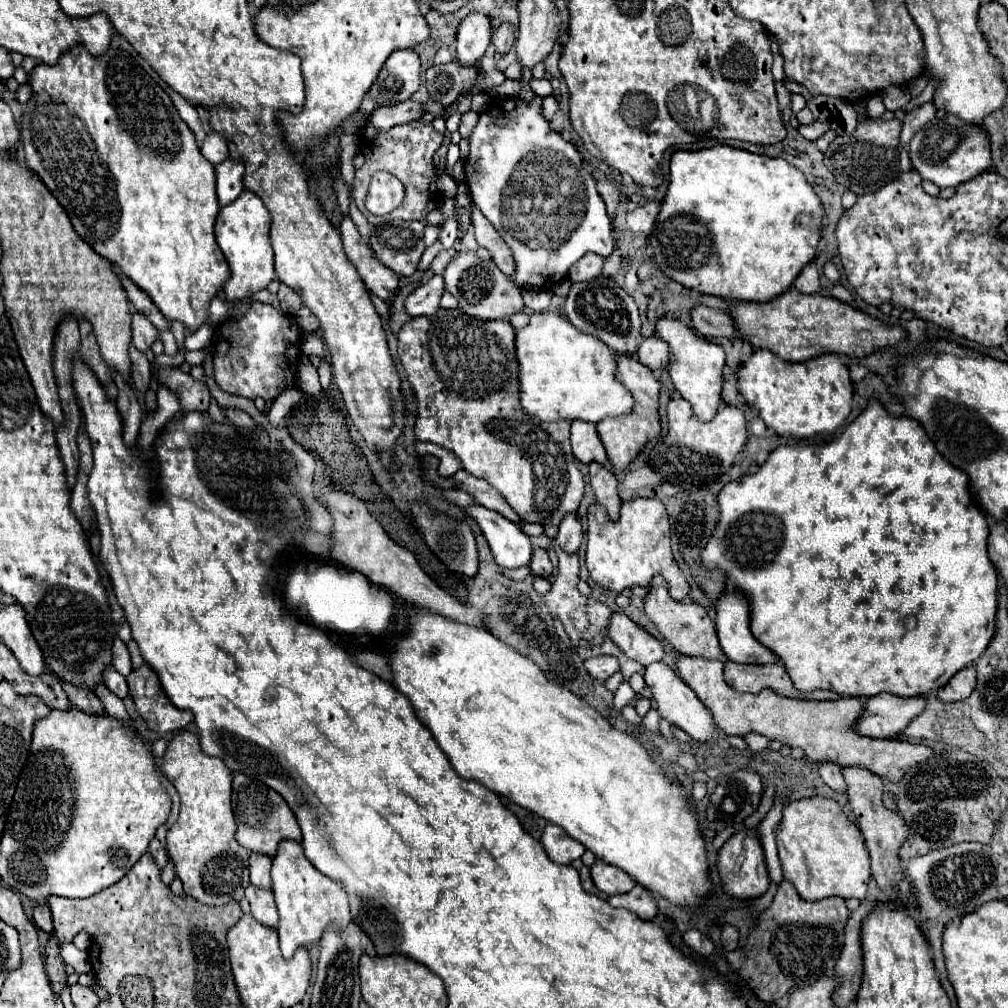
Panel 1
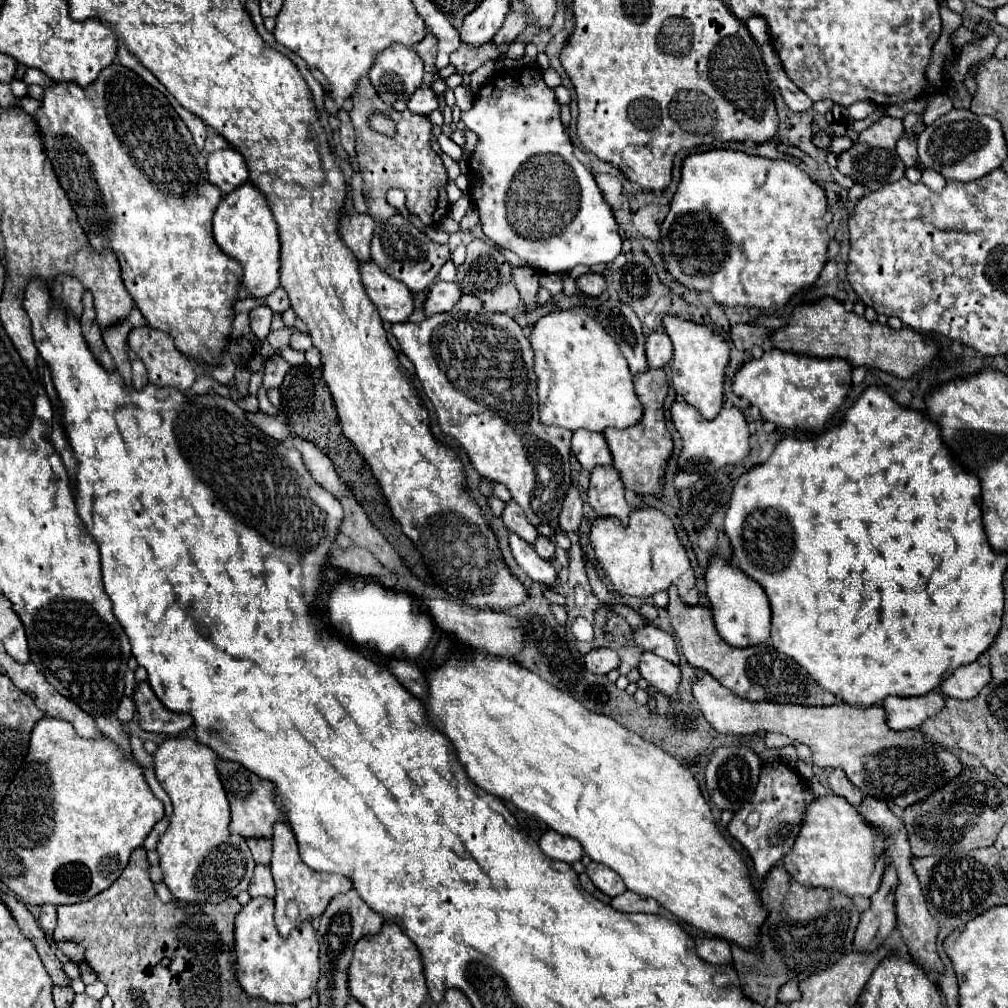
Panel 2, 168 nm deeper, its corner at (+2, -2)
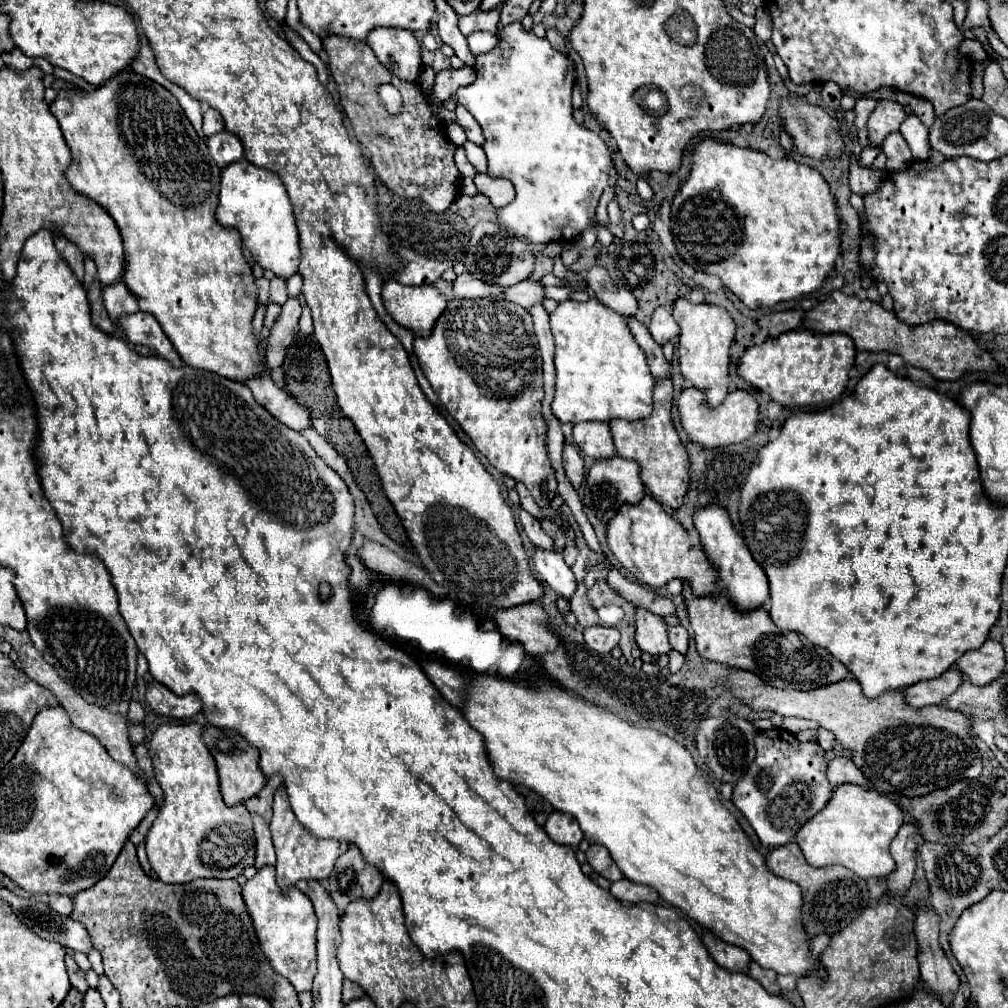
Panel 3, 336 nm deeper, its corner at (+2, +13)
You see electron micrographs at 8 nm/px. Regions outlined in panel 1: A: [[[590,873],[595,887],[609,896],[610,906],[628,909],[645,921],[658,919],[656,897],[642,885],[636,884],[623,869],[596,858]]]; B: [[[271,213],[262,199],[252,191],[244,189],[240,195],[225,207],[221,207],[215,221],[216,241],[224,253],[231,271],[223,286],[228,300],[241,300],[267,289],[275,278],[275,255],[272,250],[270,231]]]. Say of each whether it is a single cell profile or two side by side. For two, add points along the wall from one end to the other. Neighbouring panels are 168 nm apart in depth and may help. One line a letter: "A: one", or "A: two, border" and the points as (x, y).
A: two, border (637, 884), (626, 892), (609, 896)
B: one

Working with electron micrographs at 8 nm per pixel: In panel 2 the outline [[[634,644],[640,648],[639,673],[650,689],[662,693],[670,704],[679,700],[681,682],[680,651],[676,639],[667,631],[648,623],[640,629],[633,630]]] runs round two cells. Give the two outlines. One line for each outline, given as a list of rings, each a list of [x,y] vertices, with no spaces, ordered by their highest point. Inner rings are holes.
[[[650,623],[640,627],[640,629],[634,629],[633,640],[640,651],[652,652],[674,664],[679,664],[681,661],[682,656],[677,650],[674,636]]]
[[[642,652],[640,658],[639,673],[650,689],[662,693],[670,704],[679,700],[679,687],[681,682],[681,671],[679,664],[667,661],[652,652]]]

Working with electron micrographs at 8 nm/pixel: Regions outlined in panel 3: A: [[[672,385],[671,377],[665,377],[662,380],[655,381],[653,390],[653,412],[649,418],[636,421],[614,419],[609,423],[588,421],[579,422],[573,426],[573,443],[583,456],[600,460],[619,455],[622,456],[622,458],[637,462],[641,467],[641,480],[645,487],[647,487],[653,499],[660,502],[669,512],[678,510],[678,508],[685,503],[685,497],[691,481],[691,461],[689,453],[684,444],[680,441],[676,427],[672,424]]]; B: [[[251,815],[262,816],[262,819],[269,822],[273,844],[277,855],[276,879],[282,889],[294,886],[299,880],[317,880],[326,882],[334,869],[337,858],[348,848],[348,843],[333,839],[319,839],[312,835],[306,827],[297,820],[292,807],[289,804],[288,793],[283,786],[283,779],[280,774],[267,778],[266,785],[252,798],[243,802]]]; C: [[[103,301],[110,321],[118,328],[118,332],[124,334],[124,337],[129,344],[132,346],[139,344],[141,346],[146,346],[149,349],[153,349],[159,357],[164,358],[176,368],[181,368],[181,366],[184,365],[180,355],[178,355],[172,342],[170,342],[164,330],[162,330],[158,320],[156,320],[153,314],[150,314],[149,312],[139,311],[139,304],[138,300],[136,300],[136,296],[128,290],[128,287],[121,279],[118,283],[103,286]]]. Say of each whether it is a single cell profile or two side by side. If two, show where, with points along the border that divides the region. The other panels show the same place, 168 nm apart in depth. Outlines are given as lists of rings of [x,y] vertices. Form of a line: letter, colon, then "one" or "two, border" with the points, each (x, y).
A: two, border (609, 423), (610, 433), (617, 454)
B: two, border (282, 785), (274, 791), (272, 796), (272, 814), (269, 823)
C: two, border (139, 311), (125, 314), (118, 321), (118, 327)

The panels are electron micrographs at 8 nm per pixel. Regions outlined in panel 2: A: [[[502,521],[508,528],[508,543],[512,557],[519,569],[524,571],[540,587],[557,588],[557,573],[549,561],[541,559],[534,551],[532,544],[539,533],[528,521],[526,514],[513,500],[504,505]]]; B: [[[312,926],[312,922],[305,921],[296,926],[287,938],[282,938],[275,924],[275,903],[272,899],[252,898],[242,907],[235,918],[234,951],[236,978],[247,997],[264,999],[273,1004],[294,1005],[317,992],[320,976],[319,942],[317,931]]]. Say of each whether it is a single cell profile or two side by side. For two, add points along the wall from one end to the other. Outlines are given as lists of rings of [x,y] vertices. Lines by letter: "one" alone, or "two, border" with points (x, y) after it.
A: two, border (509, 531), (515, 532), (524, 541), (531, 544)
B: one

